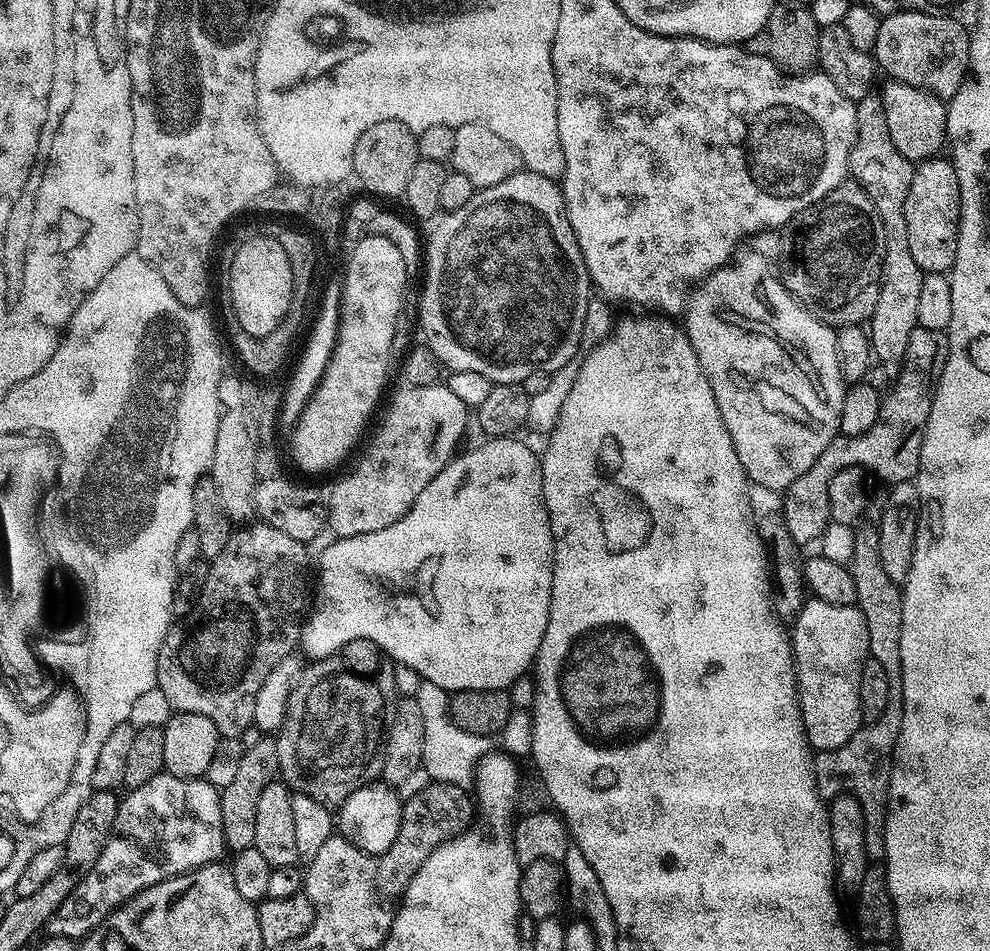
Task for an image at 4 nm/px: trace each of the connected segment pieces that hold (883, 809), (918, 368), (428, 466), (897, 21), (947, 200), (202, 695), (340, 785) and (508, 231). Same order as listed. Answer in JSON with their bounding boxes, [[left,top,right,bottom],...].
[[812,531,902,857],[784,327,948,545],[327,382,470,538],[874,12,970,102],[906,158,960,273],[156,522,310,738],[275,640,397,806],[418,170,594,384]]

